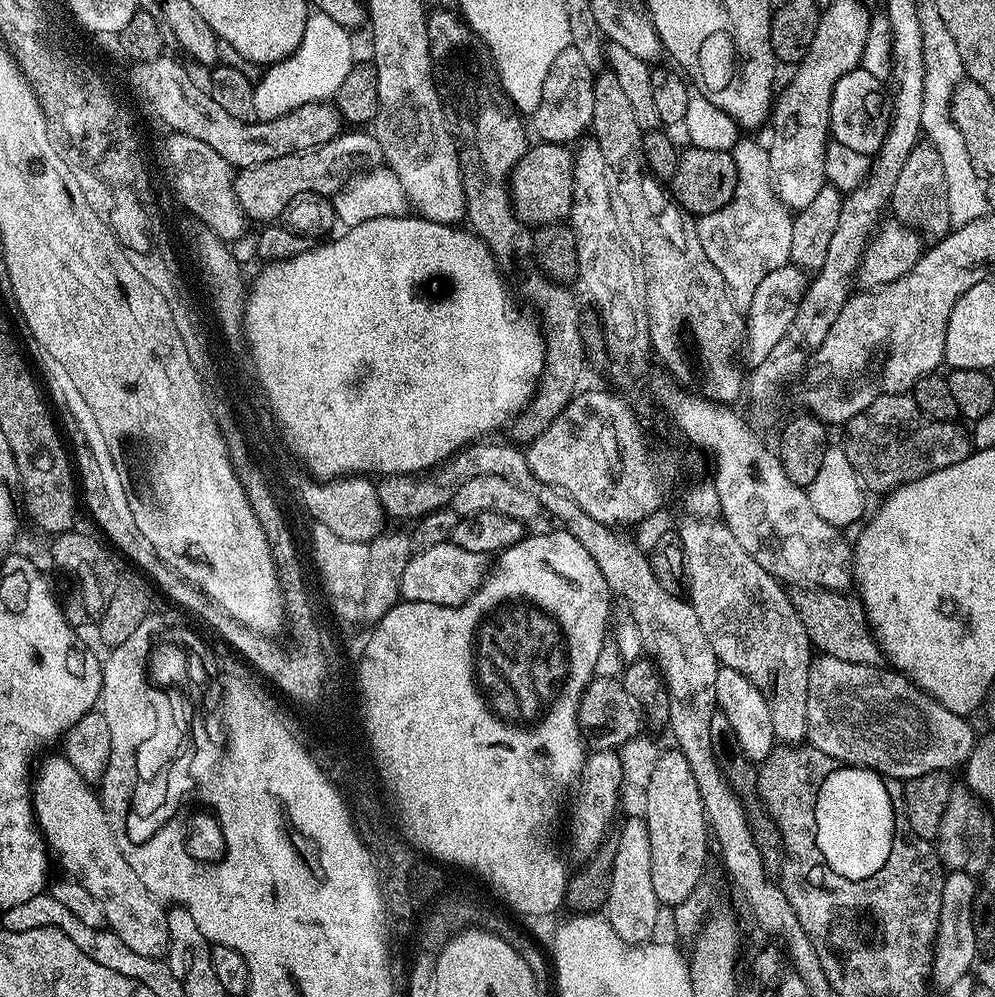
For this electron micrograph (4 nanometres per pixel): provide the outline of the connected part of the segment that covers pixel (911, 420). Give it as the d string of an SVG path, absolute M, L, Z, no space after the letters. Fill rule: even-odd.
M896 393L878 399L848 421L844 453L869 492L887 495L911 481L964 462L973 450L971 435L959 423L940 422L927 417L913 395Z

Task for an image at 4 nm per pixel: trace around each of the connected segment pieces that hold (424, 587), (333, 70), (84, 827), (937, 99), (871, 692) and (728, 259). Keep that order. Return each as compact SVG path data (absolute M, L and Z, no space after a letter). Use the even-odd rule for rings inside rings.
M451 542L433 544L436 544L433 548L417 551L409 560L400 583L401 597L413 604L440 604L444 608L455 608L458 602L467 600L485 579L486 572L480 569L482 557Z
M313 11L306 22L298 50L279 64L271 65L265 71L268 73L261 78L260 85L257 88L255 85L251 111L257 112L261 121L276 120L299 108L331 101L354 69L352 40L348 36L351 36L349 29L338 26L334 18Z
M63 755L46 759L38 772L30 788L33 815L55 863L57 860L69 872L67 875L85 888L98 905L103 923L108 924L110 931L130 946L134 954L163 957L168 950L165 909L161 901L142 886L138 874L130 870L130 862L126 862L122 850L118 850L99 795Z
M936 22L934 26L924 29L924 97L922 98L922 122L920 131L926 137L927 143L938 150L942 157L942 167L946 170L946 186L948 199L953 205L968 210L973 206L972 199L976 196L975 184L978 177L970 162L970 154L966 150L966 141L962 138L962 130L952 121L952 95L956 85L965 77L964 66L956 44L943 24ZM960 204L960 205L959 205Z
M833 663L832 680L815 685L814 699L808 710L810 744L828 760L875 769L880 776L911 782L933 772L944 772L967 765L969 756L978 747L978 735L965 717L946 710L932 697L921 692L907 676L895 671L883 672L883 667L867 664Z
M740 138L731 148L731 154L738 170L734 198L722 210L695 221L694 239L699 248L706 250L706 258L718 266L718 274L722 274L728 283L737 305L748 306L755 298L758 286L762 286L762 278L774 274L774 270L785 268L791 261L793 217L776 197L768 148Z

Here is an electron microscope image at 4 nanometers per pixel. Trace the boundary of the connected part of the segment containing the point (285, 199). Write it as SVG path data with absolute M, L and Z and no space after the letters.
M366 130L341 131L328 144L298 156L287 156L260 164L257 168L245 168L235 177L236 202L249 221L276 222L287 212L288 207L300 196L335 197L353 179L356 164L364 160L366 169L375 169L384 159L384 149L375 135Z

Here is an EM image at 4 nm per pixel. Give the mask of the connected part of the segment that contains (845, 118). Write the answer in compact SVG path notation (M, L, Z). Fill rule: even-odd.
M863 66L847 72L832 87L828 126L833 141L852 150L875 154L879 152L888 132L889 113L886 111L886 92L881 77L867 72ZM885 108L885 112L884 112Z

